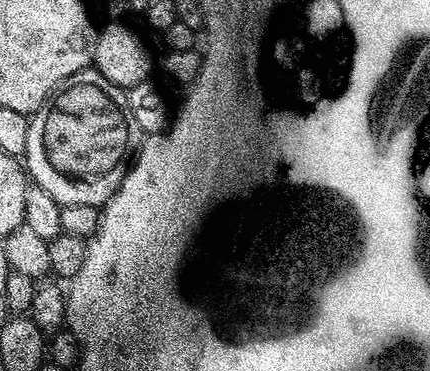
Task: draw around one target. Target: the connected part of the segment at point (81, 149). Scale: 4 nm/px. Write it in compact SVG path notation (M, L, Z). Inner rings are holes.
M100 72L98 76L89 76L85 84L77 84L77 88L62 87L52 97L44 116L45 129L40 130L39 139L53 144L49 156L53 156L65 172L77 172L77 176L100 172L103 180L121 183L138 151L137 135L141 132L137 125L138 113L131 110L126 89L103 78Z

